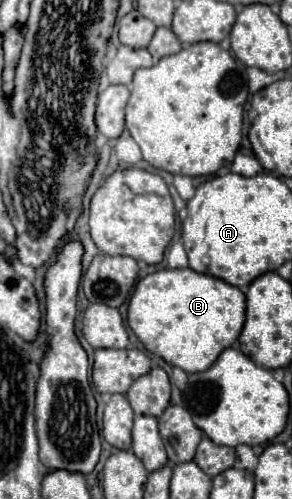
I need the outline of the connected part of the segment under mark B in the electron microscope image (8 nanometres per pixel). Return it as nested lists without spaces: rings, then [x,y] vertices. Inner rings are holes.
[[[190,267],[162,269],[138,281],[134,295],[128,303],[128,325],[152,355],[162,357],[166,363],[176,365],[186,373],[200,373],[210,369],[210,365],[214,365],[218,355],[224,349],[232,347],[232,343],[238,339],[244,327],[244,313],[246,313],[246,301],[244,293],[238,287],[218,277],[196,273]]]

